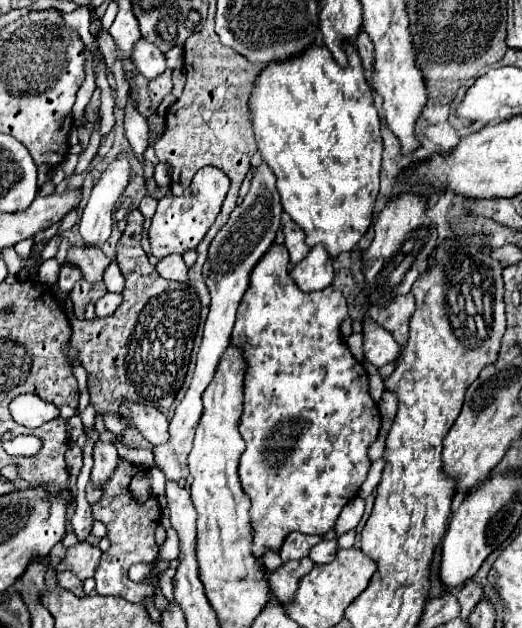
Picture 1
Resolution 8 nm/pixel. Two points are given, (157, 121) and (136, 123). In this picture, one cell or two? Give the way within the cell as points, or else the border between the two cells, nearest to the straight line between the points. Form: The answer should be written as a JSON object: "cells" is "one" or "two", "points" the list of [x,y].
{"cells":"two","points":[[147,118],[147,122],[149,123],[150,134],[150,138],[148,141],[150,145]]}

